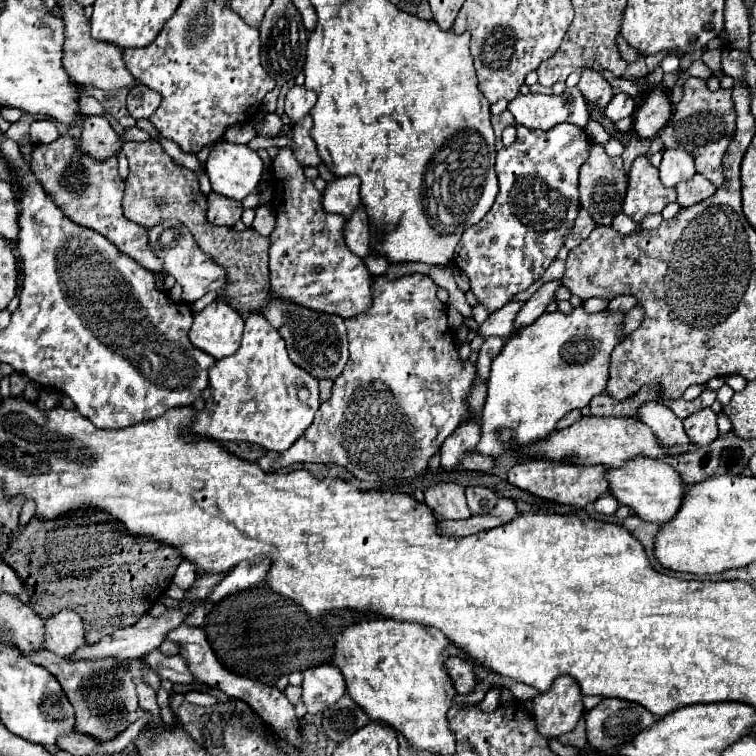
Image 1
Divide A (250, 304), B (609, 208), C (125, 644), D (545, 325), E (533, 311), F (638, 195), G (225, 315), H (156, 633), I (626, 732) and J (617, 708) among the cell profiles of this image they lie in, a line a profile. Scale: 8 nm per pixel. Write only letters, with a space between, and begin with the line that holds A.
A
B
C H
D
E
F
G
I J

